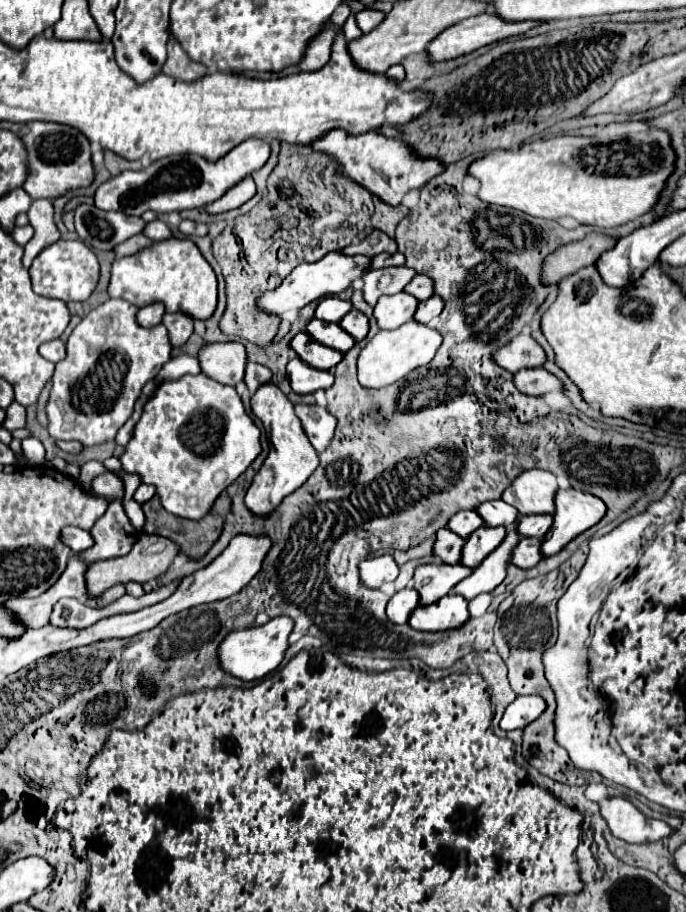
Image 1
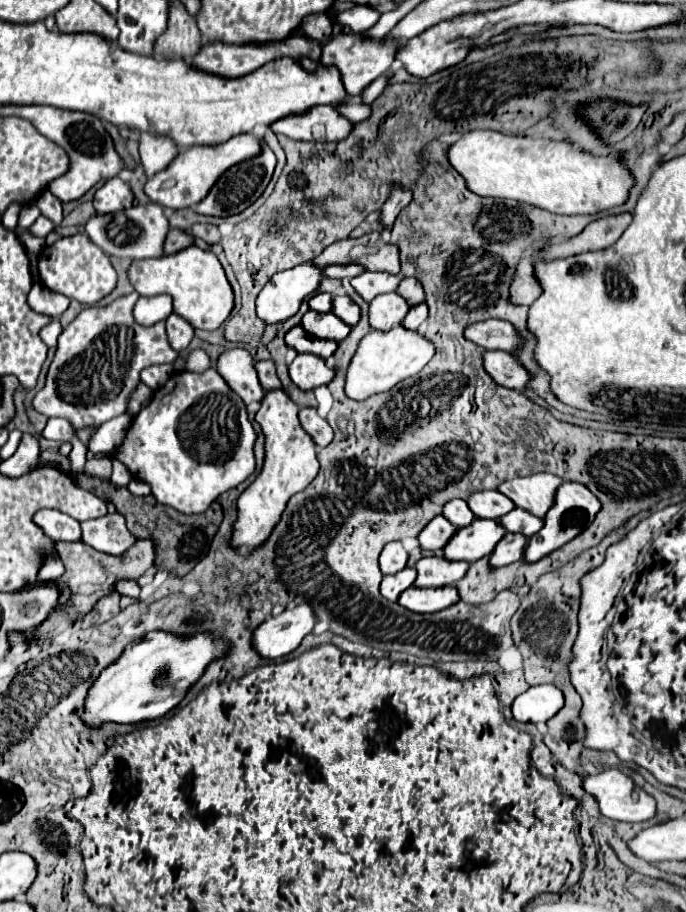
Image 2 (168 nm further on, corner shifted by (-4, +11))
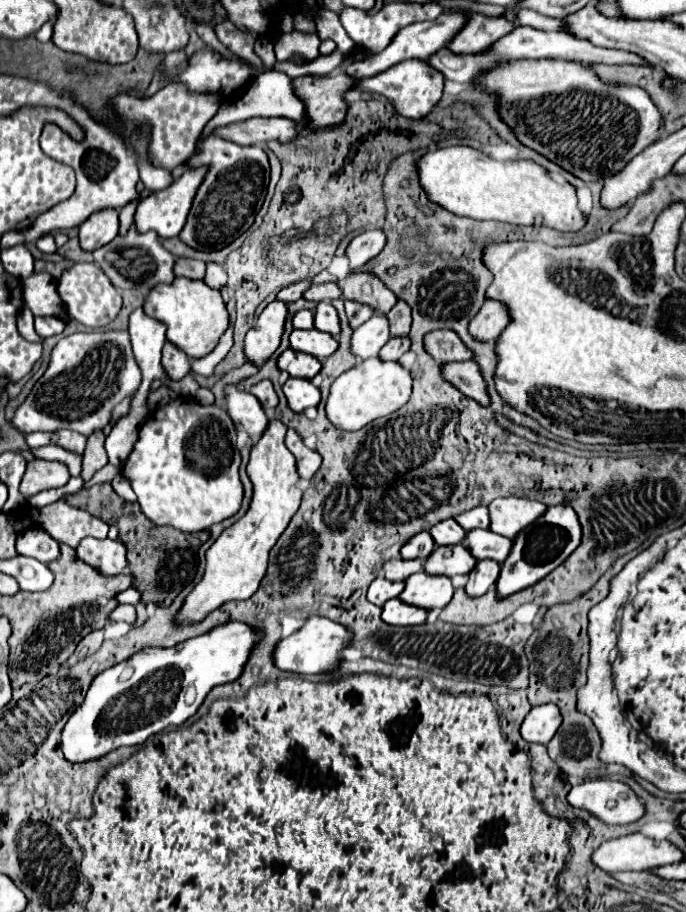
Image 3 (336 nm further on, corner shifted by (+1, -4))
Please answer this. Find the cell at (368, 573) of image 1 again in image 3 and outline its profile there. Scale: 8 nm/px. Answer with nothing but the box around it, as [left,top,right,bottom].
[382,559,424,581]

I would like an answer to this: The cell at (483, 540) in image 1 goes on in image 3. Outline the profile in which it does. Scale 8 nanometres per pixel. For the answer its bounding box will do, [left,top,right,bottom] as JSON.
[424,543,476,577]

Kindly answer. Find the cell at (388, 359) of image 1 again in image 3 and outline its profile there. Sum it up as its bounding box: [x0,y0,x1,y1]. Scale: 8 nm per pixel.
[326,357,412,431]

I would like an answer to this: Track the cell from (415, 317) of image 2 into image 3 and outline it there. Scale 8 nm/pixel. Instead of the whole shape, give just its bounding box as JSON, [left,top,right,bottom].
[380,337,410,361]

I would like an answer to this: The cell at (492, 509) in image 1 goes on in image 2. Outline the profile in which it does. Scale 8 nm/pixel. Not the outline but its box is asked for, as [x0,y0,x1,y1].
[467,490,515,520]

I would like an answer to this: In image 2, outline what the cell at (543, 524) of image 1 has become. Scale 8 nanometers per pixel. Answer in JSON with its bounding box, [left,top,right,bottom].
[499,508,541,536]

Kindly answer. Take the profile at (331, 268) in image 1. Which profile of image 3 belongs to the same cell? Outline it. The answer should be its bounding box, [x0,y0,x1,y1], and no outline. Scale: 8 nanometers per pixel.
[244,301,286,367]

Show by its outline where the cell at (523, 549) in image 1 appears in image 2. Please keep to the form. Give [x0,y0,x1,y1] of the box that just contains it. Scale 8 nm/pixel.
[491,532,527,568]

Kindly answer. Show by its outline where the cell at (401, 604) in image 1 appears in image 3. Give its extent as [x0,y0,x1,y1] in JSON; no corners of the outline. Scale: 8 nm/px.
[368,577,404,607]

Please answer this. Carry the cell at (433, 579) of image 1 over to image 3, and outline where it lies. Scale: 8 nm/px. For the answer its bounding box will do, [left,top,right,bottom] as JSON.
[398,571,454,611]

